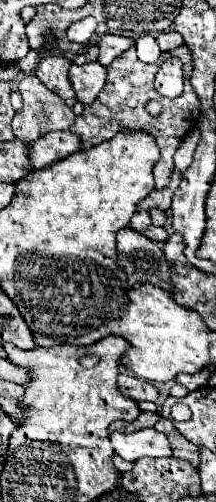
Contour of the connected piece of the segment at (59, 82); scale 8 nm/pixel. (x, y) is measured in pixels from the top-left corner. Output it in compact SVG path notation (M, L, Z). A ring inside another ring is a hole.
M46 56L38 62L38 68L36 68L36 76L38 80L50 88L52 92L56 92L60 98L68 100L68 98L74 98L74 92L72 92L72 86L68 84L68 68L70 68L70 60L64 58L64 56Z

